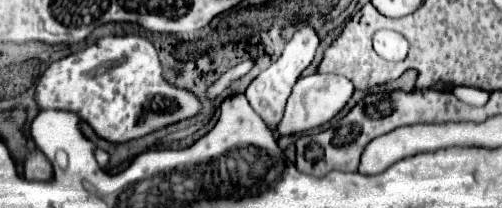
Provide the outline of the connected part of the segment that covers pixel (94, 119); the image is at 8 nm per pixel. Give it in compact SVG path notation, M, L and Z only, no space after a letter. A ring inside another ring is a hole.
M137 34L107 36L77 54L53 62L37 84L41 110L71 110L81 116L101 138L127 142L155 132L171 122L195 116L199 98L187 90L173 88L161 76L157 50ZM161 100L161 104L157 104Z

